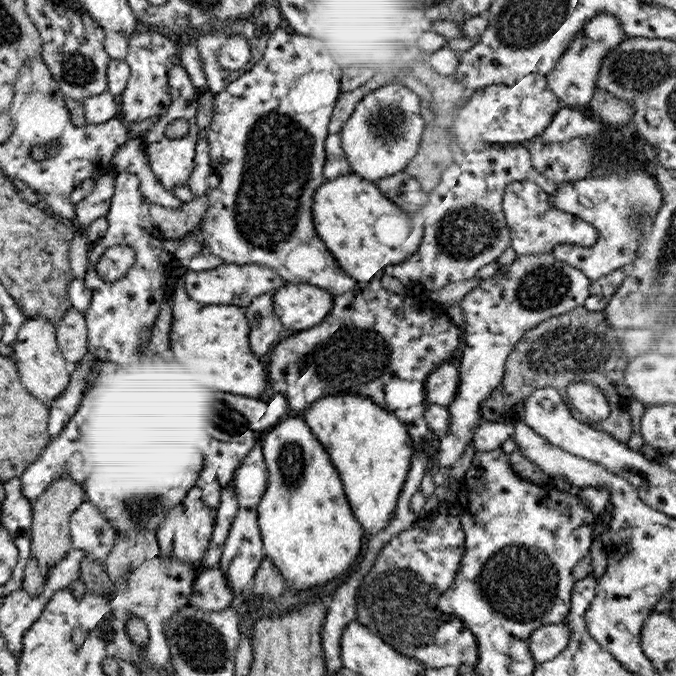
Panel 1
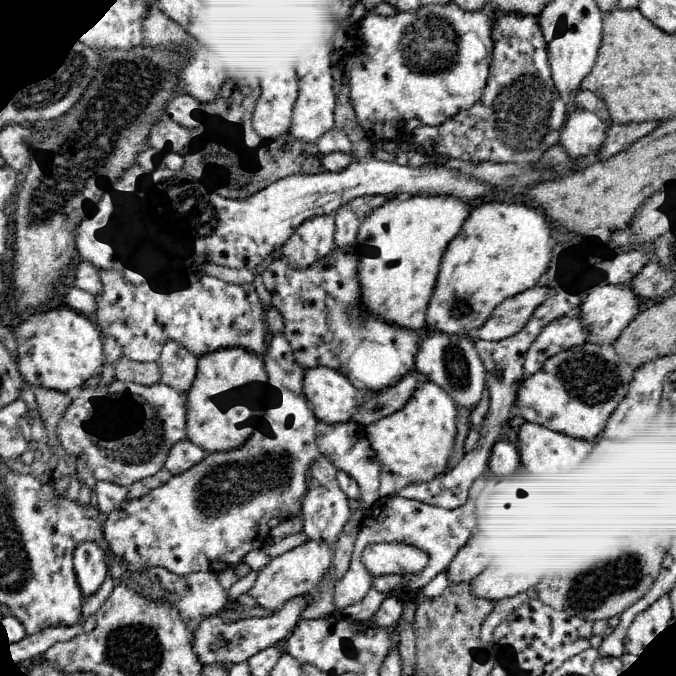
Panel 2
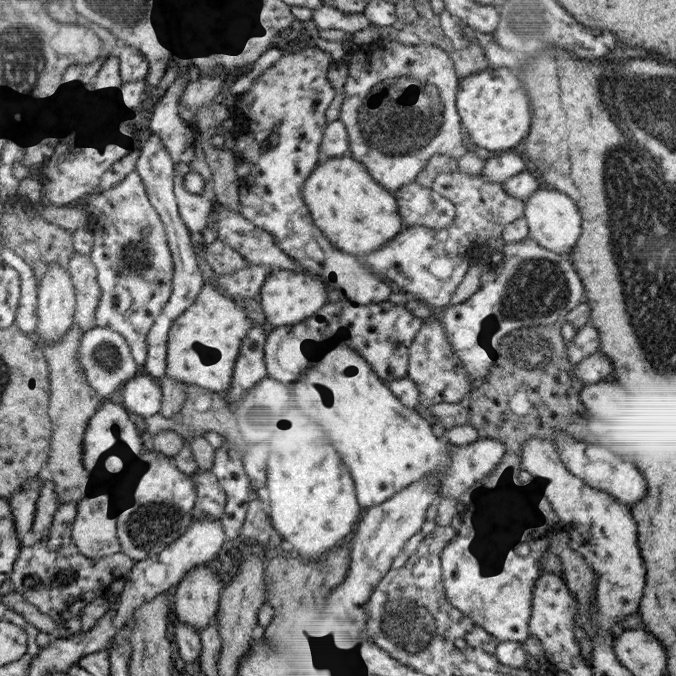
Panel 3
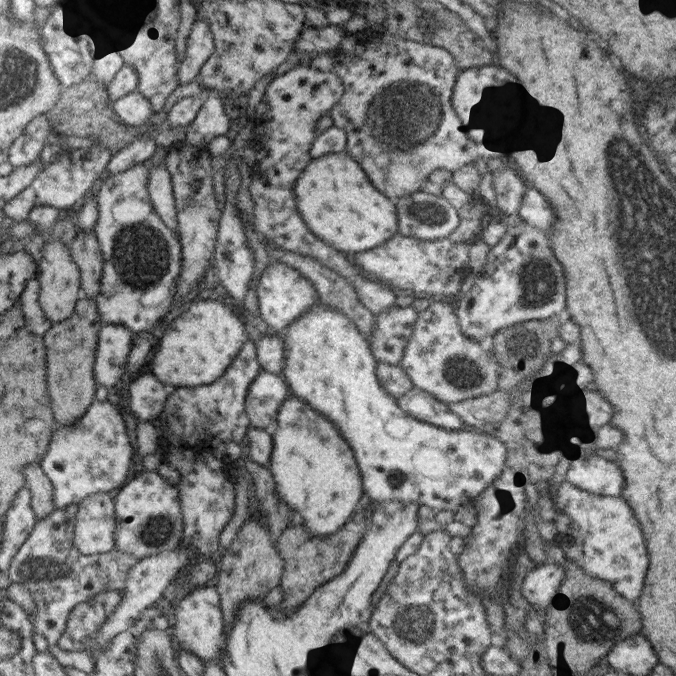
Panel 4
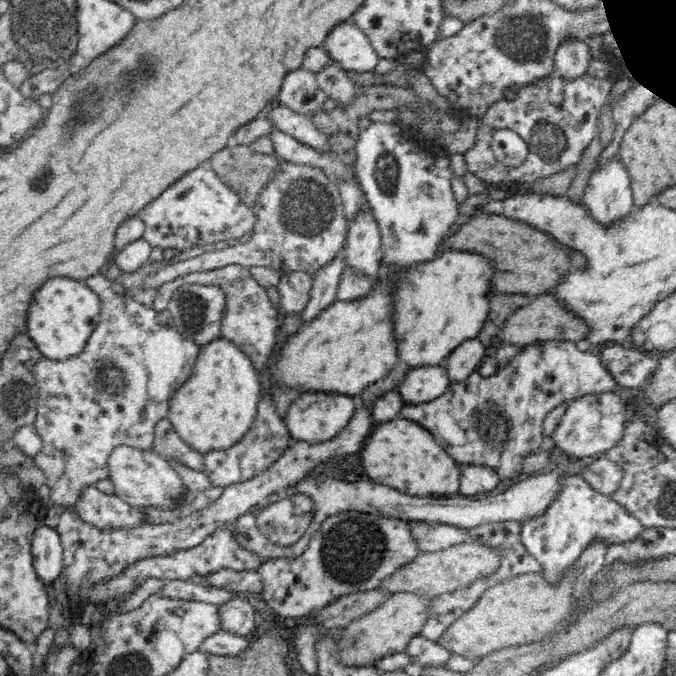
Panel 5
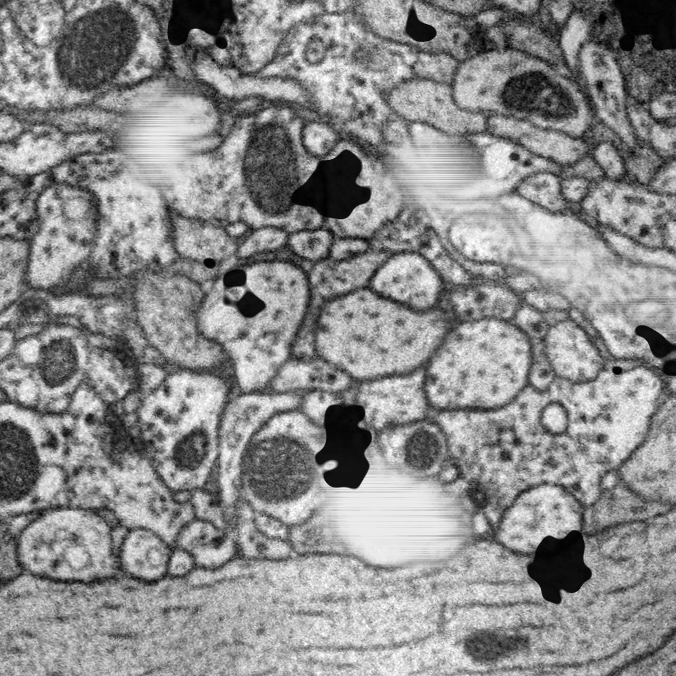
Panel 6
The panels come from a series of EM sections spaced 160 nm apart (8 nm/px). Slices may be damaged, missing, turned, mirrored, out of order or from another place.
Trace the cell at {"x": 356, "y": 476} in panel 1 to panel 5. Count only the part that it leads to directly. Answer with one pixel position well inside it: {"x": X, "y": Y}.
{"x": 346, "y": 347}

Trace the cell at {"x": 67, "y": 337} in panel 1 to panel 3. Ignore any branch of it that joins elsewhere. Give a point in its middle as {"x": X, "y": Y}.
{"x": 84, "y": 270}

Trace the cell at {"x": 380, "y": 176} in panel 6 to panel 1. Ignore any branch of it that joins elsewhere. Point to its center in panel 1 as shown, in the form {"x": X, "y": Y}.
{"x": 212, "y": 341}

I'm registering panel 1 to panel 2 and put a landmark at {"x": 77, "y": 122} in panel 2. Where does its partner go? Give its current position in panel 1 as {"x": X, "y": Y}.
{"x": 675, "y": 257}

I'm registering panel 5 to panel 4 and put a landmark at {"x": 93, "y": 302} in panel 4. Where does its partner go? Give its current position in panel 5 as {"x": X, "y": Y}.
{"x": 417, "y": 572}

